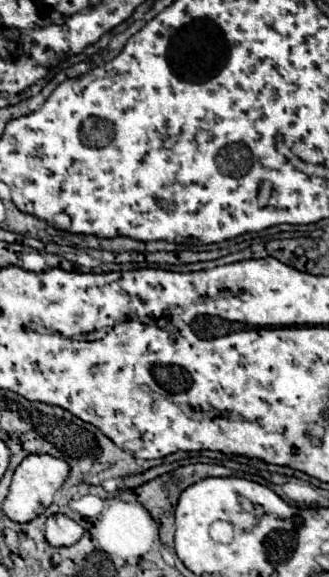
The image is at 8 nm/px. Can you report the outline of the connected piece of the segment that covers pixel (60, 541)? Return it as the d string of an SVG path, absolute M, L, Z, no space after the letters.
M51 515L45 525L45 539L53 547L69 547L77 543L83 535L83 527L67 515Z

